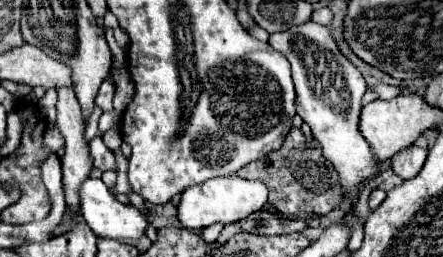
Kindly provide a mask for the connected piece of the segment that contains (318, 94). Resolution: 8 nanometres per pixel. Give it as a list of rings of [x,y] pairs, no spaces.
[[[314,21],[290,27],[282,33],[272,33],[268,43],[292,65],[296,113],[310,125],[312,135],[320,141],[326,159],[330,159],[338,169],[344,193],[354,191],[354,185],[366,177],[372,177],[380,167],[358,131],[358,115],[362,109],[360,99],[366,93],[366,81],[360,69],[342,55],[332,31]]]

